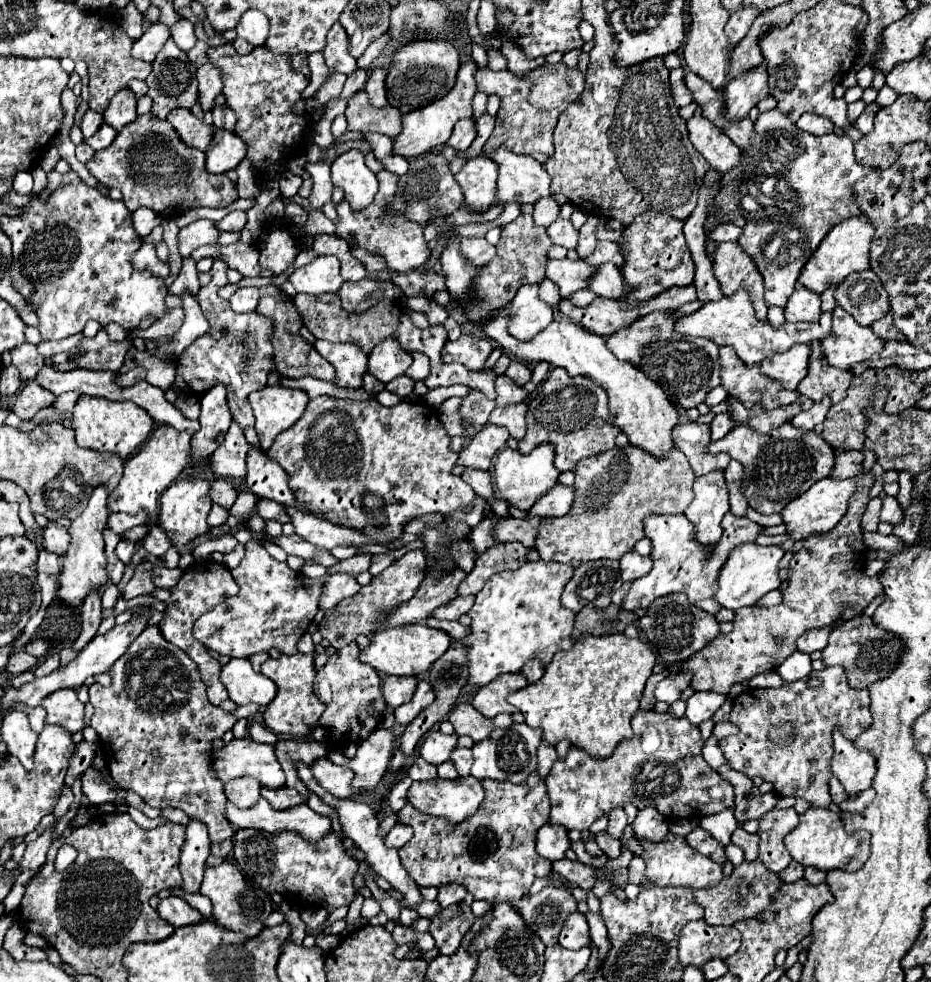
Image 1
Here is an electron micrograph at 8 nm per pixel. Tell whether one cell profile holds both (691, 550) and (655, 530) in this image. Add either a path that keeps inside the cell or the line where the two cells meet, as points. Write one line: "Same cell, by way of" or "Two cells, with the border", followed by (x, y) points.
Same cell, by way of (673, 545)

